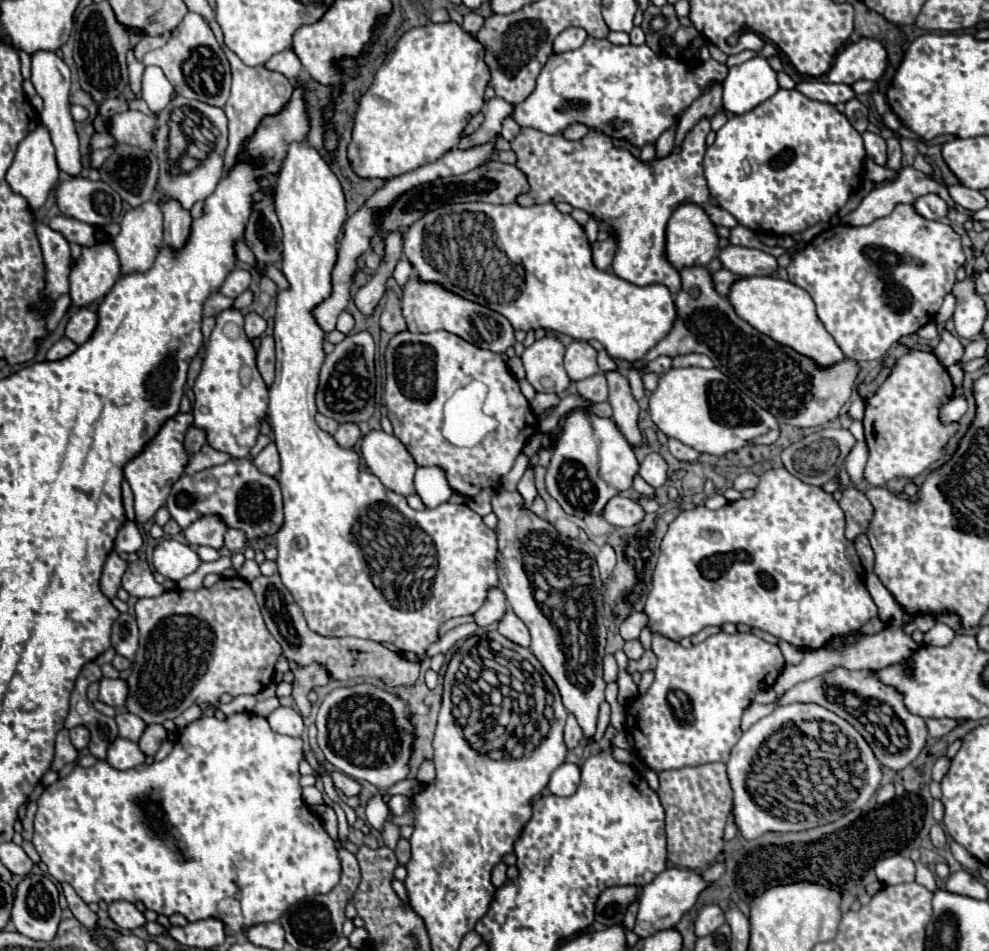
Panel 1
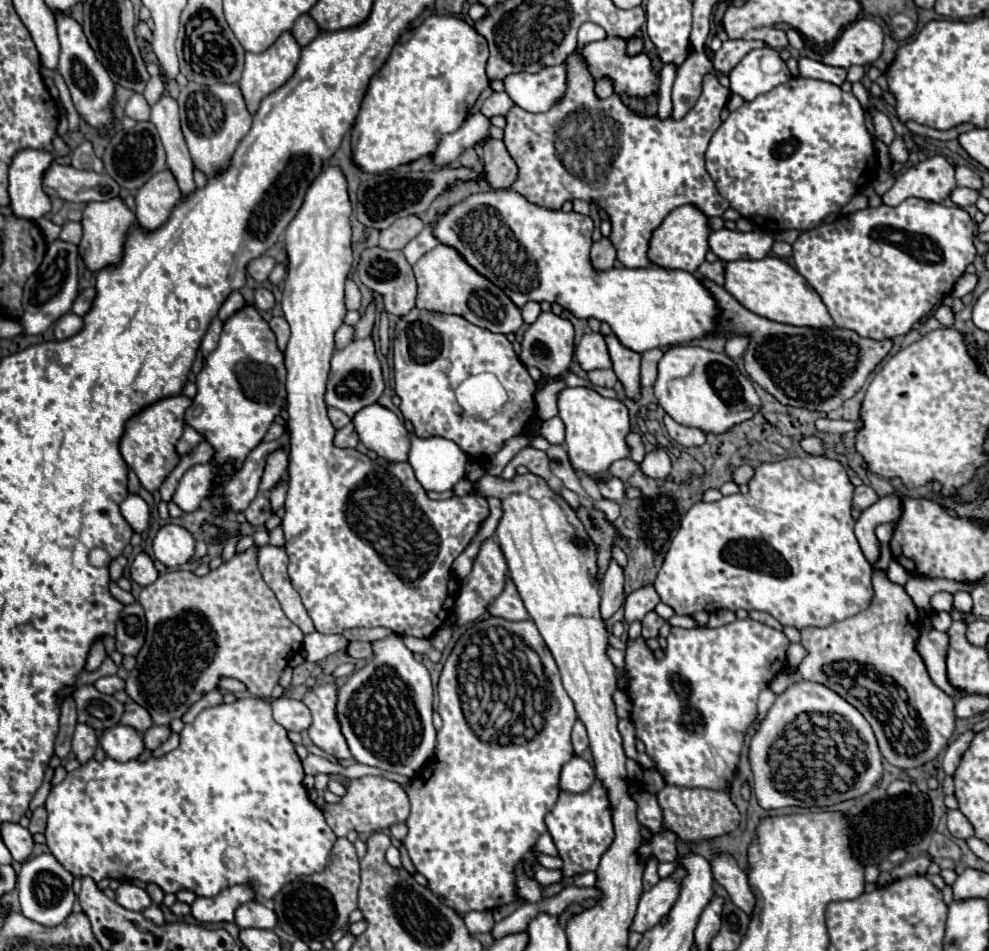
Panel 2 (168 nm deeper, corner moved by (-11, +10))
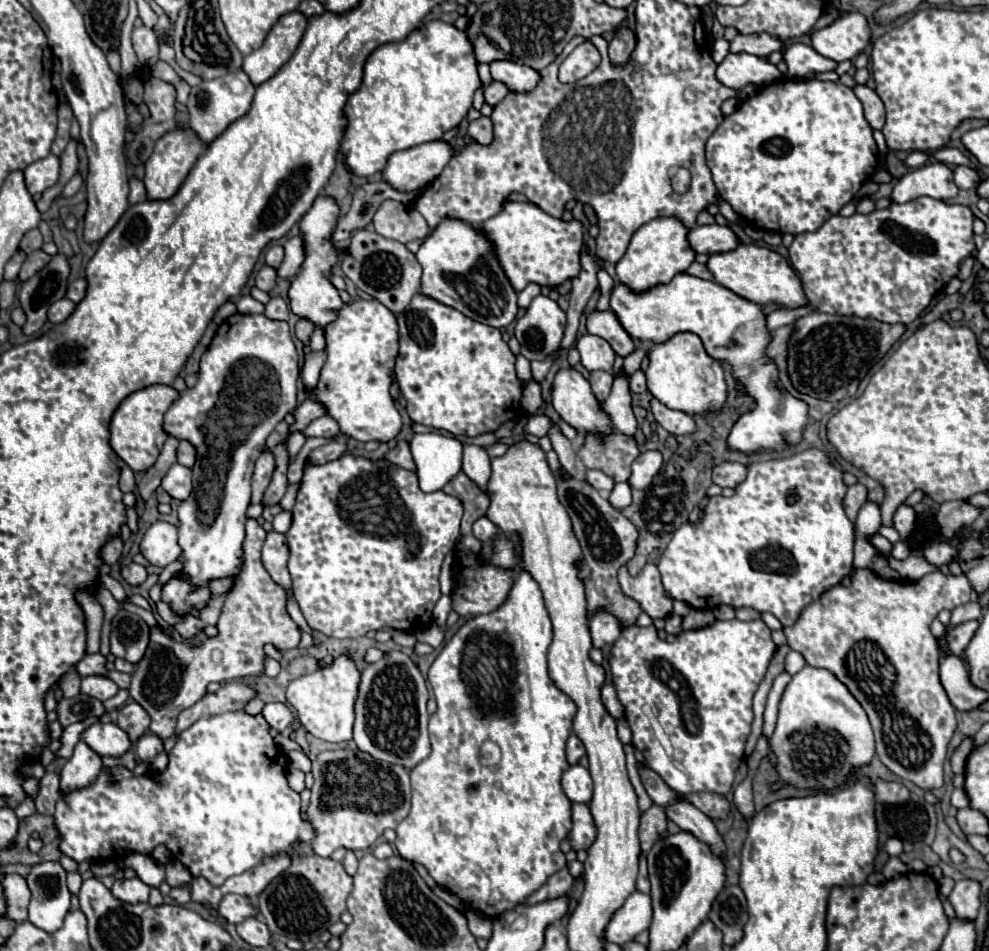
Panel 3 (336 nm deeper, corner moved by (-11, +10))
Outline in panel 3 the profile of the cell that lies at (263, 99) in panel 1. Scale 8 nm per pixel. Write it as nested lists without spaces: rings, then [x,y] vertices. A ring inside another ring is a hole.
[[[299,11],[285,13],[277,19],[265,37],[265,43],[243,59],[243,71],[249,75],[253,85],[261,85],[281,69],[283,61],[295,53],[305,27],[307,17],[303,17]]]

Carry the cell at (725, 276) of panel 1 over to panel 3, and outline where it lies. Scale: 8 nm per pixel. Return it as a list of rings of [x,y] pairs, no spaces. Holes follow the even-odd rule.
[[[693,261],[685,273],[695,275],[695,277],[699,277],[699,279],[709,279],[709,281],[713,279],[713,275],[709,273],[709,269],[707,269],[703,263],[697,263],[697,261]]]

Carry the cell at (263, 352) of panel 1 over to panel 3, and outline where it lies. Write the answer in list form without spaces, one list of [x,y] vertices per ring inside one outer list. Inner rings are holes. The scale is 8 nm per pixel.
[[[273,297],[267,305],[265,305],[265,315],[269,319],[281,319],[287,321],[289,319],[289,303],[283,297]]]

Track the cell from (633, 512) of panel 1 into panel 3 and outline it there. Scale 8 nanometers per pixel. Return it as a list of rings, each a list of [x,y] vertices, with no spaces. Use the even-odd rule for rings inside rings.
[[[587,469],[587,483],[593,485],[595,489],[607,489],[607,491],[611,491],[615,485],[611,477],[607,477],[603,471],[595,471],[595,469]]]

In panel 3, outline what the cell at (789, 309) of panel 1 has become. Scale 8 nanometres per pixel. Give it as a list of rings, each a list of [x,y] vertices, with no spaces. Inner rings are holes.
[[[739,243],[735,249],[731,249],[727,253],[713,253],[707,261],[707,269],[713,273],[713,277],[719,285],[731,289],[739,297],[745,297],[753,303],[759,303],[759,305],[781,303],[791,309],[809,303],[803,293],[803,285],[801,285],[797,273],[793,271],[793,267],[789,265],[789,261],[773,249],[759,247],[753,243],[751,245]]]

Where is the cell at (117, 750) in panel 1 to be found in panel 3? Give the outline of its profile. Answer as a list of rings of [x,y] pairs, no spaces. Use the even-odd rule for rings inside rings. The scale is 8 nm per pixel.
[[[97,721],[97,723],[89,725],[81,737],[99,755],[119,757],[131,749],[131,741],[129,741],[127,733],[123,729],[119,729],[119,725],[115,725],[115,723]]]

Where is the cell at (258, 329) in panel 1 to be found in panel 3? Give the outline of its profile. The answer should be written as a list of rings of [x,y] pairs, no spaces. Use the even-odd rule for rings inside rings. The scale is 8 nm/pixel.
[[[263,265],[259,269],[259,273],[255,275],[255,281],[257,281],[257,287],[263,289],[263,291],[271,291],[273,285],[275,285],[275,277],[277,277],[277,271],[271,269],[269,265]]]

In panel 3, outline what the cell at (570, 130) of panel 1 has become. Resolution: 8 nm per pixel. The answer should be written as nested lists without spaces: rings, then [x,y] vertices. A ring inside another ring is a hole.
[[[619,27],[609,41],[609,57],[613,63],[625,63],[635,49],[635,33],[629,27]]]

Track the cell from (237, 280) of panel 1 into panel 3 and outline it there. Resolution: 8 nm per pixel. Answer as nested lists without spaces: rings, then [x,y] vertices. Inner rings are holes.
[[[271,245],[269,251],[267,251],[267,255],[265,255],[265,263],[277,269],[277,267],[281,265],[281,261],[283,261],[283,253],[285,253],[285,251],[283,251],[281,245]]]

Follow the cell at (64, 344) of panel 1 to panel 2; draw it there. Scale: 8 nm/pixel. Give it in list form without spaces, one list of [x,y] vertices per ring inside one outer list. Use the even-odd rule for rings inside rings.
[[[67,313],[55,323],[55,339],[65,341],[65,339],[73,337],[75,333],[79,333],[81,327],[83,327],[83,319],[73,315],[73,313]]]

